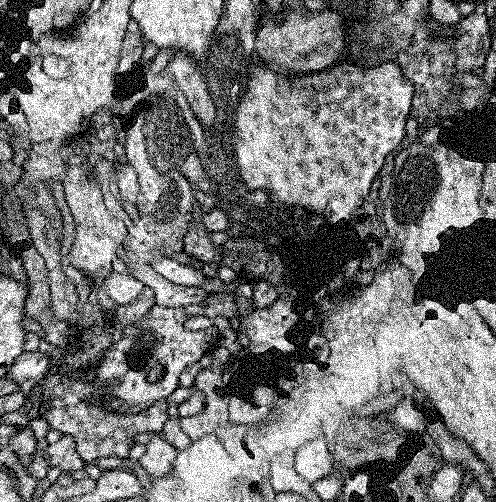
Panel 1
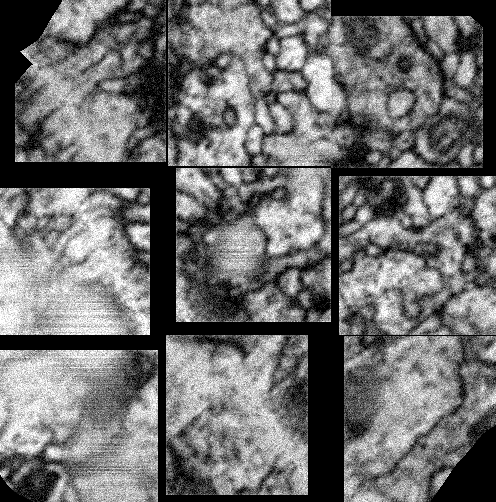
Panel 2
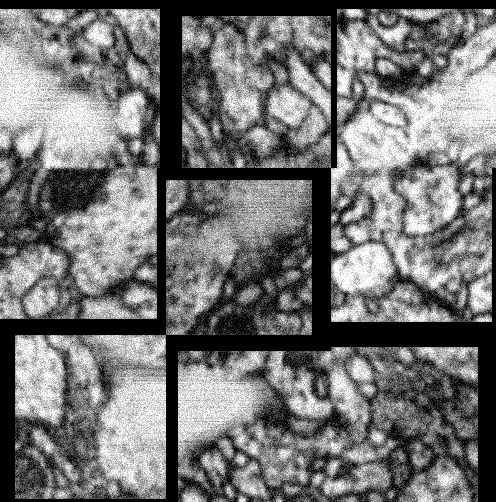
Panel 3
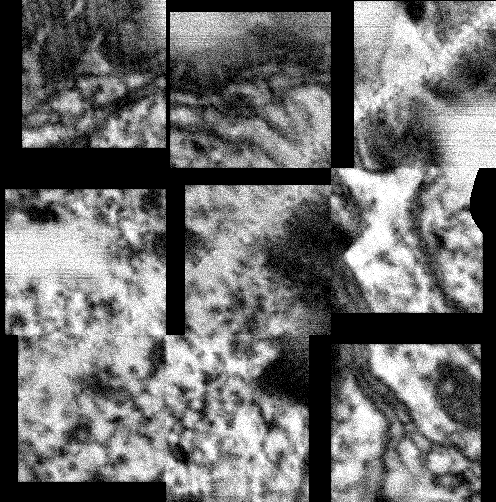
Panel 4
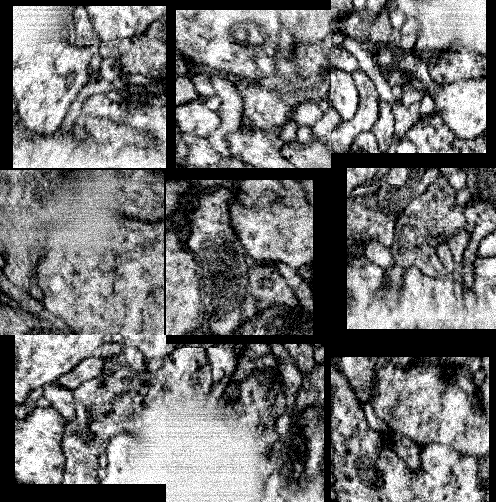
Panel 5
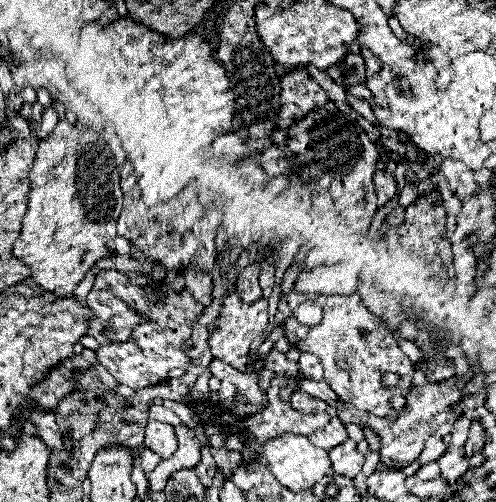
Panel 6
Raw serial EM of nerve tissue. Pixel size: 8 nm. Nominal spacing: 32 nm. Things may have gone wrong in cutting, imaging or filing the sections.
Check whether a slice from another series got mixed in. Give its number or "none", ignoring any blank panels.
4

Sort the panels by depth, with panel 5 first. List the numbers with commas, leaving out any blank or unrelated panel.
5, 6, 2, 1, 3

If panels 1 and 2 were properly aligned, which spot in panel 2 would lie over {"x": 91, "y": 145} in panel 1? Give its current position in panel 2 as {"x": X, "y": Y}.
{"x": 36, "y": 245}

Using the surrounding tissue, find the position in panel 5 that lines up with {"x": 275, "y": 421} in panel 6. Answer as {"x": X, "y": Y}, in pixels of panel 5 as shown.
{"x": 458, "y": 64}

